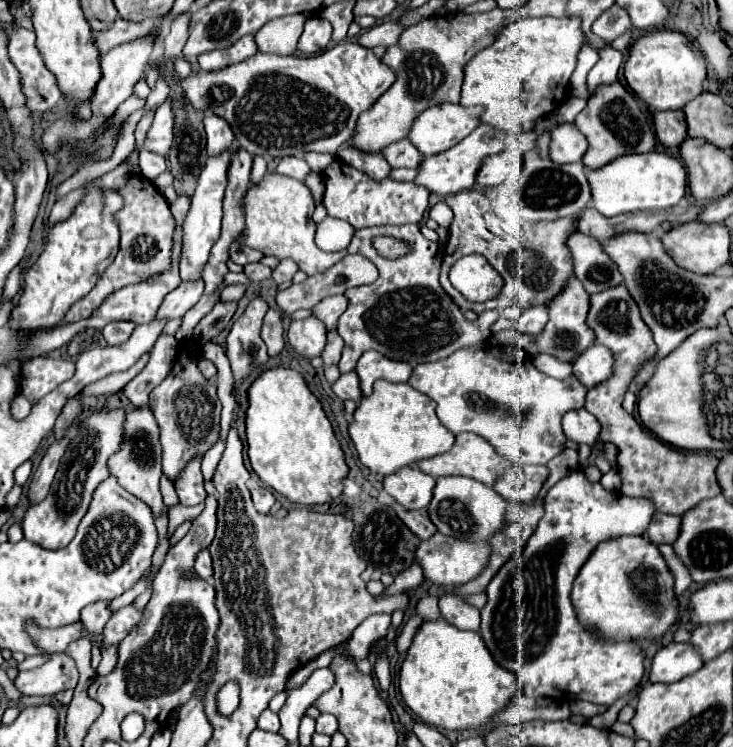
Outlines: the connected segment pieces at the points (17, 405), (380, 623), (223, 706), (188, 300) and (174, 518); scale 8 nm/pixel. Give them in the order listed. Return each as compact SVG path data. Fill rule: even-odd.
M16 397L14 399L14 419L24 419L30 415L30 409L32 409L32 403L26 399L26 397Z
M376 613L376 615L366 617L358 625L358 629L354 629L354 635L352 635L348 647L344 649L344 653L356 661L368 657L368 649L372 647L374 641L378 641L386 635L388 627L390 627L390 613Z
M226 683L224 691L218 693L218 711L222 715L230 715L238 707L238 683Z
M202 281L198 283L180 283L174 291L170 291L160 305L156 319L176 319L182 317L188 309L192 309L202 295Z
M203 502L200 503L200 505L196 505L196 507L186 507L186 505L170 507L170 509L168 509L168 517L170 517L170 523L168 523L168 539L170 539L170 535L176 531L176 527L178 527L180 523L196 517L196 515L204 509L204 506L205 504Z

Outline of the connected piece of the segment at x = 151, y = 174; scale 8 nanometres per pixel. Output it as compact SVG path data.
M140 151L140 169L148 179L156 179L166 171L166 159L162 155L154 155L152 151Z

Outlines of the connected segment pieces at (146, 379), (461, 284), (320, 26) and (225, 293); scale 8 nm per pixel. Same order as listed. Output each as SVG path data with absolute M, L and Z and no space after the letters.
M160 335L154 349L150 351L148 365L124 387L124 393L132 401L132 407L148 405L150 391L160 385L170 373L170 367L176 359L176 347L178 341L172 335Z
M471 254L459 259L449 272L449 280L472 303L494 299L504 285L502 277L482 255Z
M312 17L304 25L304 33L300 35L298 49L306 55L316 55L328 47L330 35L332 35L332 25L322 17Z
M240 283L238 285L226 285L220 293L220 299L222 301L240 301L244 291L246 291L246 285L240 285Z

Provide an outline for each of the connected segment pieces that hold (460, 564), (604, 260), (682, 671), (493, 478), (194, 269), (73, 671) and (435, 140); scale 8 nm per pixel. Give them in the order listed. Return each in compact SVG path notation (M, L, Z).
M436 533L432 539L422 541L416 549L416 561L422 567L422 573L428 581L436 585L462 585L474 577L478 577L480 569L486 565L490 547L486 543L462 543L460 539L444 537Z
M574 231L566 239L566 245L572 253L574 275L590 295L622 283L622 275L618 267L614 267L614 261L606 257L606 253L602 251L600 243L594 237Z
M668 643L662 647L654 661L648 675L650 683L676 683L686 675L696 673L702 667L698 653L690 643Z
M476 433L456 435L456 443L448 453L442 453L438 457L432 457L432 459L426 459L426 461L418 463L418 469L426 471L434 479L446 477L446 475L464 475L464 477L472 477L472 479L476 479L484 485L494 485L506 473L506 469L510 469L510 467L512 467L512 461L498 455L496 449L484 437L480 437Z
M236 147L226 151L226 155L220 155L218 159L208 159L206 167L202 169L202 175L198 177L198 185L192 197L192 209L186 217L184 231L186 231L186 243L182 245L182 263L180 263L180 277L182 281L198 281L202 277L202 269L208 261L212 245L220 237L220 221L222 221L222 197L226 189L226 165L230 163L230 155Z
M52 655L48 663L32 671L20 671L14 679L22 695L56 695L64 689L74 689L78 683L78 669L68 655Z
M460 103L434 105L414 119L408 139L426 157L442 153L470 135L478 127L480 115L482 107L464 107Z

